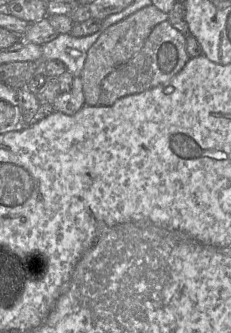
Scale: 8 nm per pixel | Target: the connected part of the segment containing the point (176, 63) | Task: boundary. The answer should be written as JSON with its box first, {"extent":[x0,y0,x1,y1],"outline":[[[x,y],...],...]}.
{"extent":[99,20,189,106],"outline":[[[168,20],[159,23],[153,28],[142,48],[104,78],[99,105],[110,106],[122,97],[141,93],[169,81],[180,72],[189,58],[186,35],[175,29]]]}

